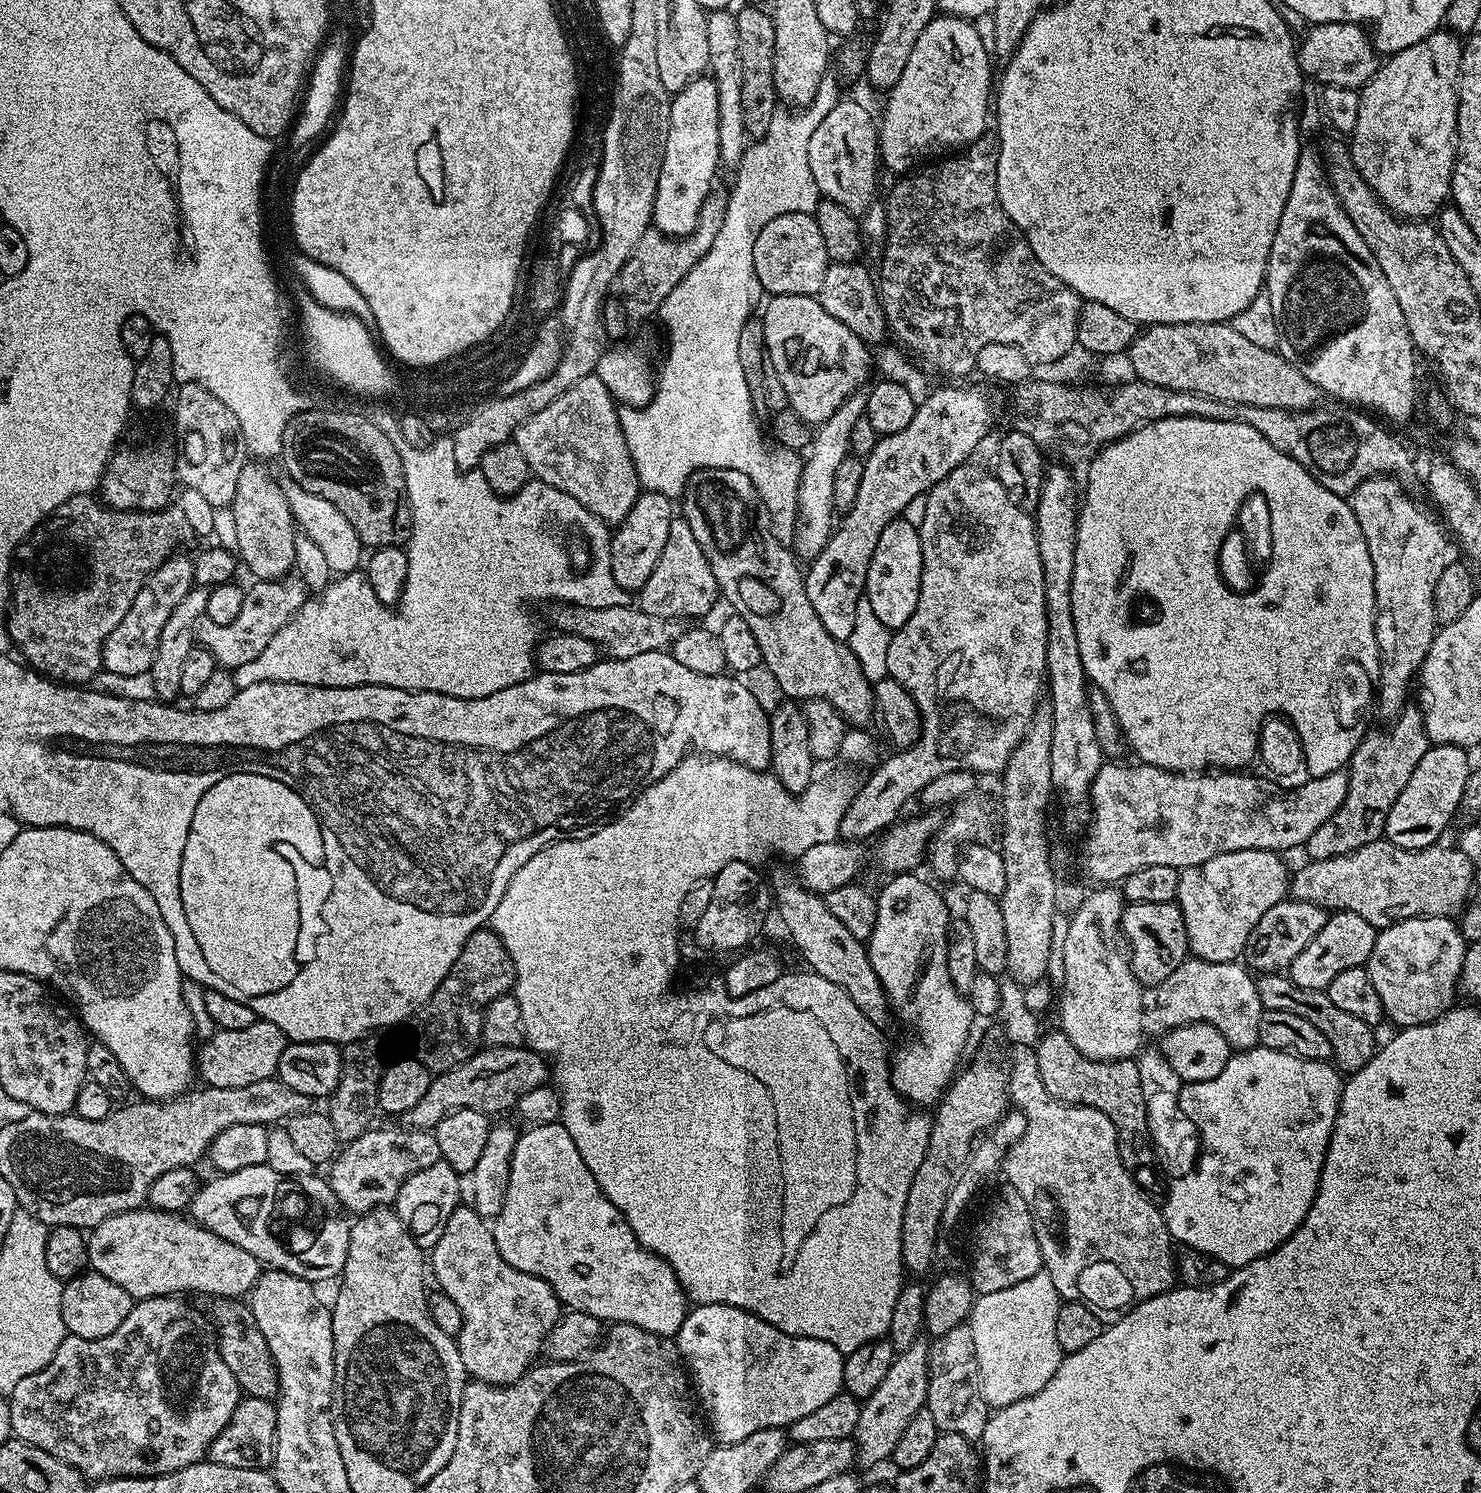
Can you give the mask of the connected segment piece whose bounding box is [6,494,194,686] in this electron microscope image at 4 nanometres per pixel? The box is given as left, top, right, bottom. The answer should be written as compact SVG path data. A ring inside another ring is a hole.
M92 494L75 496L66 502L62 502L62 506L58 506L58 510L54 510L48 515L33 530L31 536L23 540L16 547L16 555L12 562L12 575L10 577L10 607L6 613L9 641L11 641L14 648L17 648L18 651L24 652L25 657L23 656L23 659L35 671L51 678L53 681L63 682L69 686L87 685L92 677L101 671L102 654L100 651L106 642L106 638L110 634L110 630L114 630L114 626L118 626L118 622L122 622L126 610L130 610L130 606L134 602L138 590L144 585L148 575L154 570L158 570L158 566L162 566L162 562L169 560L177 549L179 549L176 548L179 544L186 543L188 539L193 539L193 536L192 528L186 522L186 514L182 514L179 506L169 506L160 509L158 512L121 512L118 508L105 506Z

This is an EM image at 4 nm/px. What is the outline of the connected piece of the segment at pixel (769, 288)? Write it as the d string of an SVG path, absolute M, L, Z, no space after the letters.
M787 212L774 222L766 222L762 234L758 234L758 242L754 242L754 274L758 274L758 282L765 293L772 296L815 296L822 290L822 278L826 274L830 261L826 254L826 245L822 242L822 234L818 231L815 215L806 212Z

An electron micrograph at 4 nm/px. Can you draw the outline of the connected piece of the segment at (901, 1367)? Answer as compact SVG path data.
M917 1342L897 1355L890 1370L886 1370L886 1378L882 1378L878 1390L874 1390L874 1394L870 1394L868 1399L861 1403L854 1437L857 1461L861 1465L887 1461L894 1446L898 1446L898 1438L902 1438L910 1418L914 1418L914 1414L918 1414L918 1410L925 1407L927 1402L928 1344Z

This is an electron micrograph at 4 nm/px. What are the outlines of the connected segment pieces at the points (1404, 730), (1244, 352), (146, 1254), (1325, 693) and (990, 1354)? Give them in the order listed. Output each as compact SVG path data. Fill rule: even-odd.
M1404 707L1389 724L1392 724L1389 728L1369 727L1356 749L1352 751L1352 759L1346 765L1346 798L1342 806L1338 806L1338 810L1334 810L1334 814L1330 814L1330 818L1326 818L1326 822L1322 822L1322 826L1318 826L1314 834L1310 834L1306 845L1308 860L1338 858L1383 837L1390 806L1398 802L1402 786L1410 782L1414 766L1422 762L1430 747L1424 725L1424 713L1419 707Z
M1231 323L1223 324L1150 324L1143 330L1137 331L1134 342L1128 347L1126 359L1132 363L1131 375L1138 380L1146 382L1154 382L1154 386L1166 386L1170 390L1190 390L1196 394L1218 398L1224 402L1231 404L1245 404L1246 406L1262 406L1263 408L1277 408L1278 410L1290 410L1291 412L1305 412L1308 408L1315 408L1321 403L1322 393L1317 384L1310 382L1310 378L1306 378L1306 374L1302 374L1302 370L1298 370L1298 366L1294 366L1287 358L1280 355L1279 351L1263 349L1260 346L1254 346L1243 334L1232 328Z
M141 1206L134 1212L119 1212L87 1233L91 1271L110 1278L136 1300L152 1296L205 1292L213 1298L244 1298L260 1277L262 1265L242 1246L218 1238L184 1214L160 1212Z
M1167 416L1142 426L1113 444L1105 444L1087 461L1087 468L1088 485L1085 488L1083 485L1082 503L1076 517L1072 579L1074 630L1078 630L1078 650L1082 653L1084 673L1095 687L1106 694L1118 718L1124 743L1139 763L1185 774L1247 769L1247 764L1256 756L1256 740L1261 739L1260 723L1264 716L1270 714L1271 708L1284 708L1284 712L1292 712L1296 720L1320 720L1320 716L1316 716L1316 708L1340 708L1340 720L1344 720L1348 728L1360 730L1360 720L1356 720L1360 712L1356 712L1356 708L1368 700L1368 676L1372 676L1372 672L1380 672L1380 647L1372 644L1376 636L1376 606L1346 606L1342 588L1318 568L1308 578L1306 586L1262 586L1260 592L1252 592L1252 596L1232 596L1232 592L1220 584L1220 576L1216 576L1216 548L1220 548L1220 536L1224 536L1224 528L1228 528L1228 520L1232 520L1232 512L1236 512L1236 504L1240 504L1240 500L1245 500L1247 496L1270 494L1270 490L1282 488L1282 484L1288 486L1298 506L1278 506L1268 510L1271 533L1278 528L1286 528L1290 522L1310 524L1310 512L1324 512L1326 498L1332 492L1326 490L1322 482L1315 480L1293 456L1270 446L1270 442L1266 442L1254 426L1243 424L1240 420L1207 420L1197 416Z
M1043 1270L1022 1282L1014 1282L1014 1286L1006 1286L1006 1290L994 1290L994 1294L977 1295L973 1299L970 1327L974 1334L974 1354L978 1358L980 1389L989 1409L1005 1408L1030 1398L1038 1394L1038 1390L1042 1390L1050 1378L1054 1378L1062 1359L1054 1330L1061 1303L1062 1297L1054 1286L1054 1278Z

